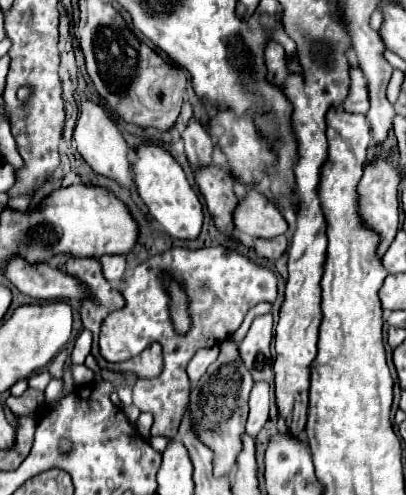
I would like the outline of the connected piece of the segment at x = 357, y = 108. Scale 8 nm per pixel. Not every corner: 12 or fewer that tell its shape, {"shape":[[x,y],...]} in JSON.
{"shape":[[351,68],[351,94],[343,110],[367,114],[369,86],[361,70]]}

